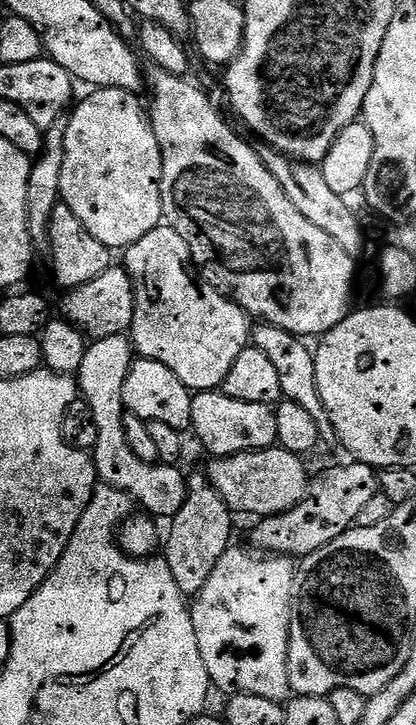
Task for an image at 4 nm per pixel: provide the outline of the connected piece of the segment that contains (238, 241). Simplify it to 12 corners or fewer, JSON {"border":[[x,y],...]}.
{"border":[[155,66],[162,210],[211,287],[301,338],[353,253],[191,79]]}

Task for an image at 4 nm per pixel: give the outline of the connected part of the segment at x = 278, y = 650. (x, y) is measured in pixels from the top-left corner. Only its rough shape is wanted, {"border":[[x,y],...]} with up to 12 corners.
{"border":[[230,546],[191,601],[224,694],[293,695],[297,565]]}

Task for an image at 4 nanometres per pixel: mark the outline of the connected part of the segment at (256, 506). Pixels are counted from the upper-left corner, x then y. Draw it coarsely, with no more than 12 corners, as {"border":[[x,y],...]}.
{"border":[[273,446],[215,457],[206,475],[233,513],[282,514],[310,472]]}

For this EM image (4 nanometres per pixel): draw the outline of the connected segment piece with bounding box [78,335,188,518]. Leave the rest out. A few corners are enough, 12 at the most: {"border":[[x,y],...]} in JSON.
{"border":[[127,335],[92,340],[78,392],[96,423],[96,475],[171,518],[188,476],[126,442]]}

